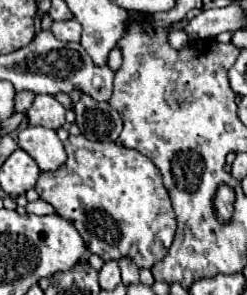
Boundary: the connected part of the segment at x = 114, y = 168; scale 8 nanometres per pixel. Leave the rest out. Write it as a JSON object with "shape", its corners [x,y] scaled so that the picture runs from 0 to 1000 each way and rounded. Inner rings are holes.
{"shape":[[[279,458],[255,492],[271,512],[271,546],[239,573],[158,593],[142,627],[158,668],[215,695],[223,722],[271,742],[320,783],[352,844],[409,878],[482,885],[490,871],[522,871],[555,892],[555,905],[619,905],[619,892],[660,878],[692,837],[717,756],[644,573],[563,512],[474,498],[466,485],[360,478],[336,458]]]}

